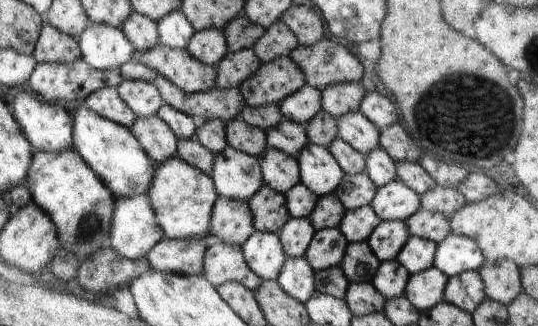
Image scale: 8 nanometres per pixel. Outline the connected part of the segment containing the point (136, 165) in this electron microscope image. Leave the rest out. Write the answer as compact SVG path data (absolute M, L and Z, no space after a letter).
M83 102L73 111L72 116L73 148L108 187L108 190L119 198L146 194L156 167L142 145L135 139L132 131L120 123L112 122L92 112Z

